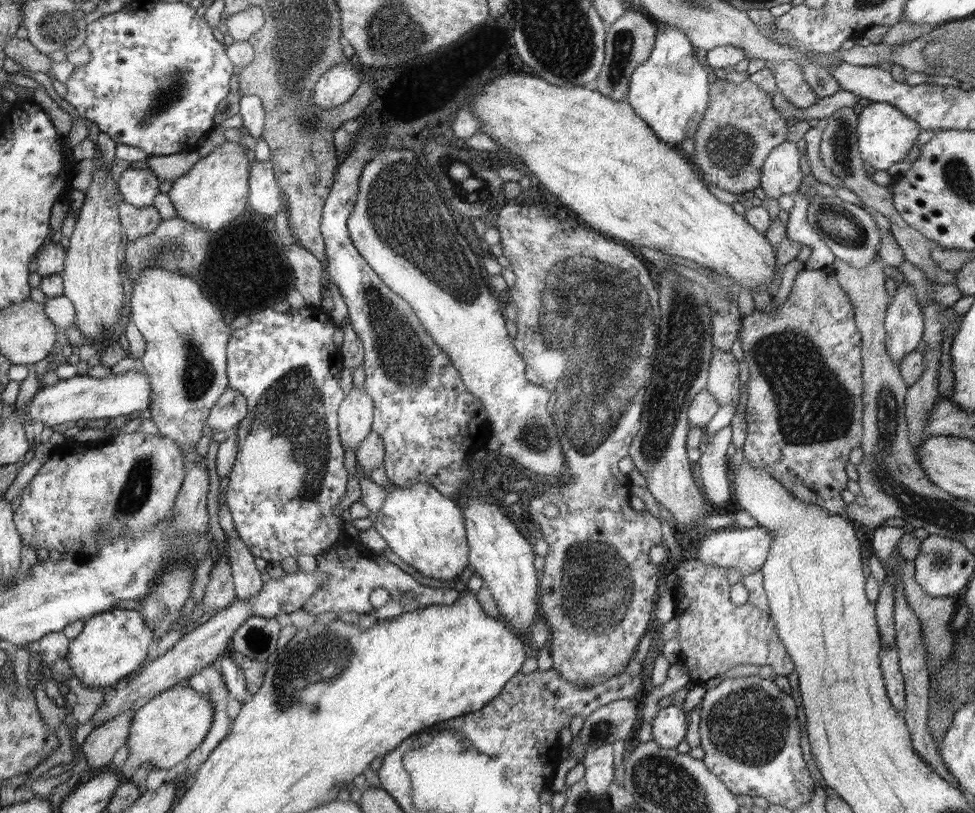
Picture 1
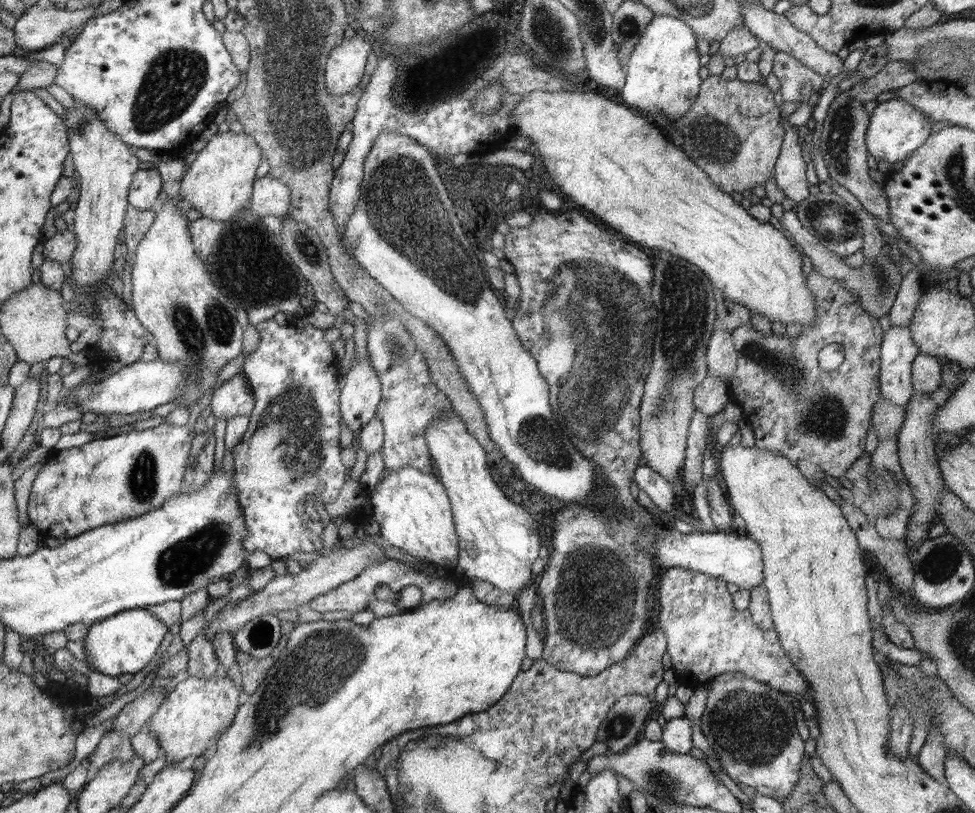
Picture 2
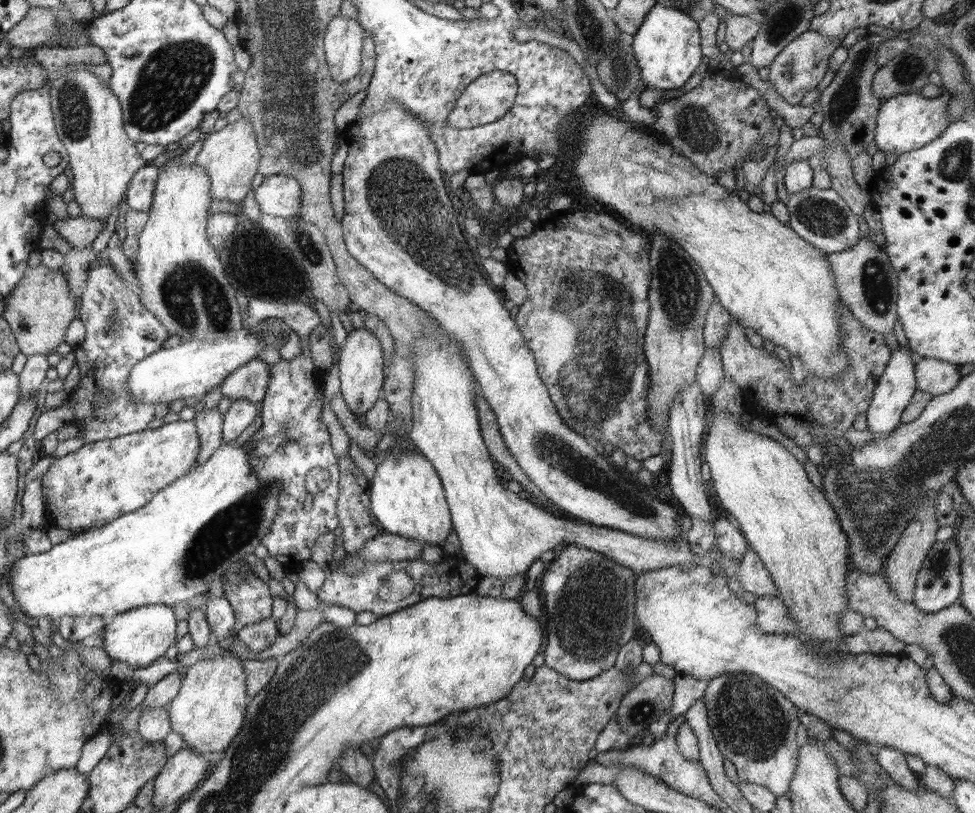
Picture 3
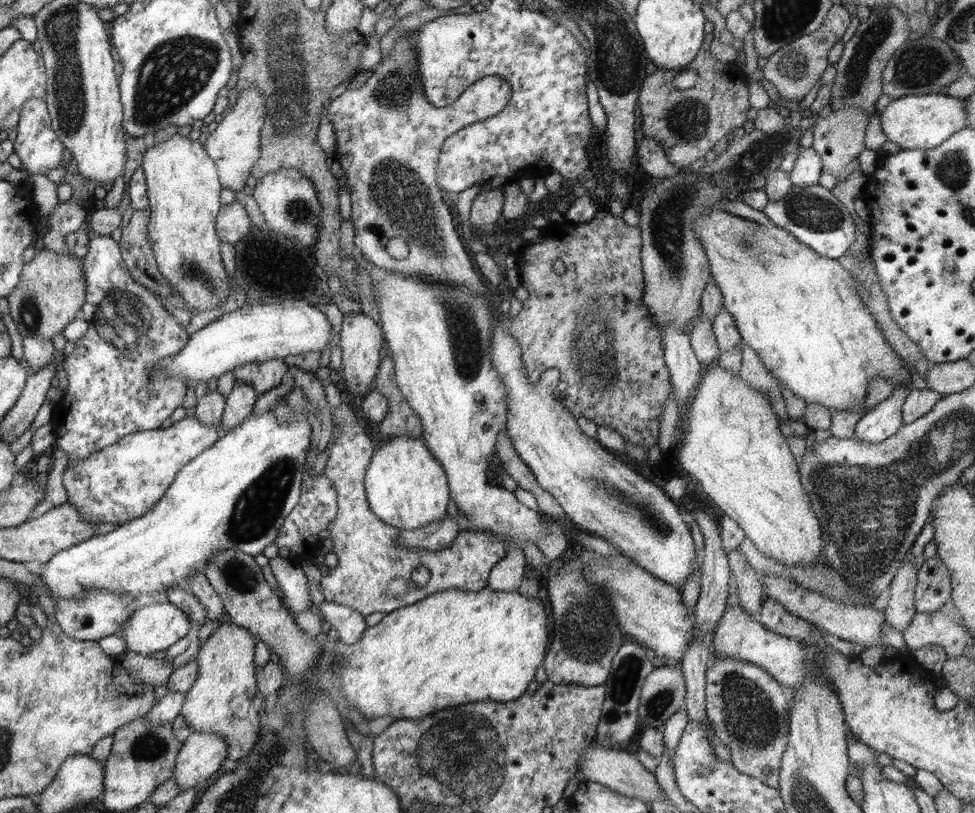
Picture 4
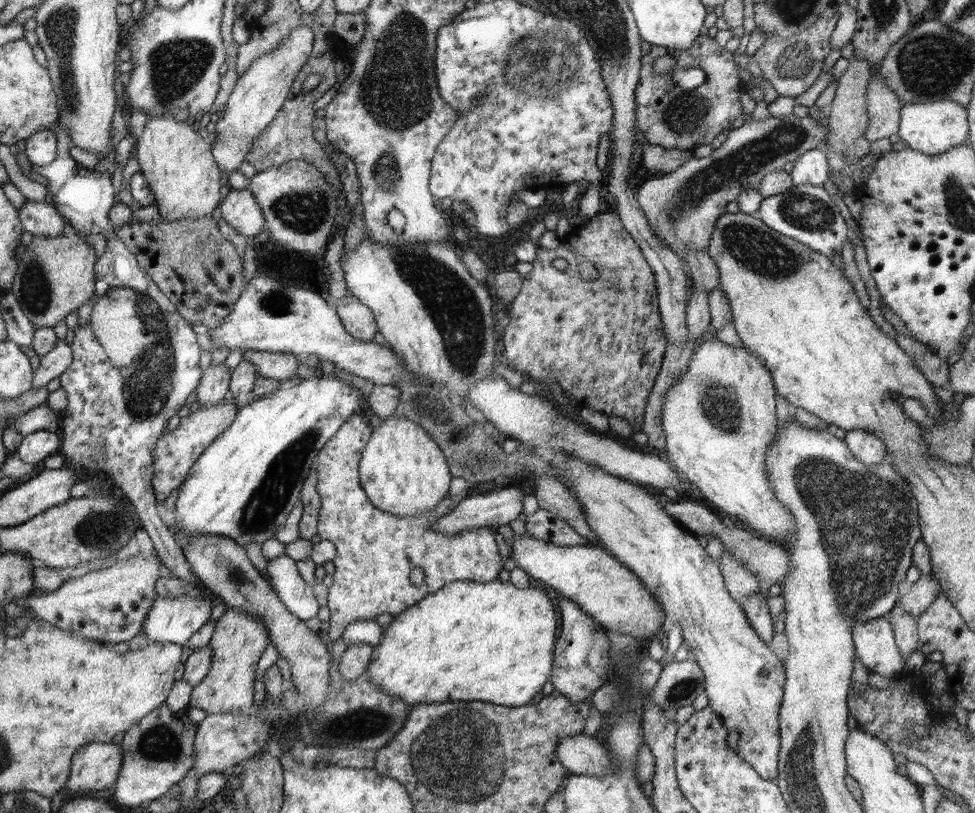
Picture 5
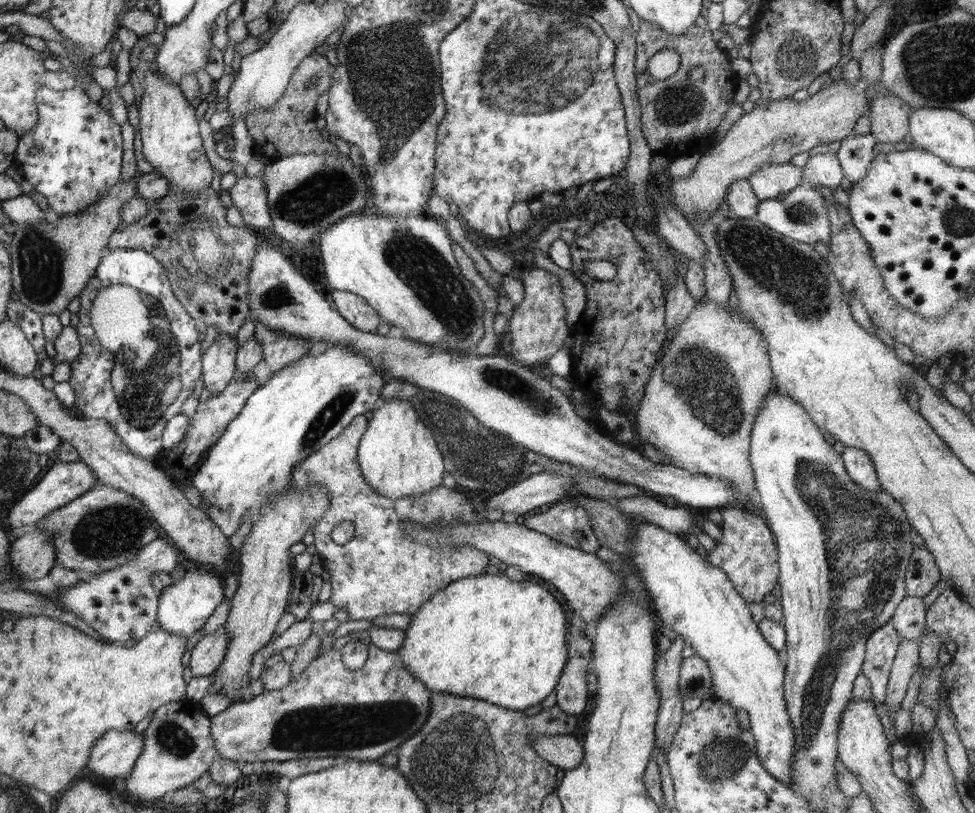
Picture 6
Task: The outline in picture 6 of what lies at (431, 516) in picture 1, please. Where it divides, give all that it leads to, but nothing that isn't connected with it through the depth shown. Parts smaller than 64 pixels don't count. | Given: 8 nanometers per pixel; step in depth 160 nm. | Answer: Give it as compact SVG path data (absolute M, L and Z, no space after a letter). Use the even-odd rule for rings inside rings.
M391 401L374 410L372 421L368 425L368 434L363 434L359 442L358 461L363 468L364 479L388 499L412 497L439 489L444 473L447 472L444 458L432 431L418 417L409 401Z

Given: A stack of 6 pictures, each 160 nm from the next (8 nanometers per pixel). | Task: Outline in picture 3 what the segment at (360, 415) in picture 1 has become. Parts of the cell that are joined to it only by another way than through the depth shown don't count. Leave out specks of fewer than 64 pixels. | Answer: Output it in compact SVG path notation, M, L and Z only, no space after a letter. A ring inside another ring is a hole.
M367 328L354 329L346 337L345 346L339 348L336 363L339 366L341 395L345 401L347 411L354 415L366 415L368 410L376 405L376 402L382 398L382 388L386 384L386 355L383 351L383 346L376 336L372 335L372 331Z

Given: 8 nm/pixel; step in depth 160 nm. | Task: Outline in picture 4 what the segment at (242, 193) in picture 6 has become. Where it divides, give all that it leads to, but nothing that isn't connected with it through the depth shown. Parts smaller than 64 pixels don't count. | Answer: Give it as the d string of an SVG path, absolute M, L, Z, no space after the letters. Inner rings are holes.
M235 200L220 210L219 220L215 222L215 226L222 242L234 244L250 232L250 226L254 226L254 222L251 221L246 206Z

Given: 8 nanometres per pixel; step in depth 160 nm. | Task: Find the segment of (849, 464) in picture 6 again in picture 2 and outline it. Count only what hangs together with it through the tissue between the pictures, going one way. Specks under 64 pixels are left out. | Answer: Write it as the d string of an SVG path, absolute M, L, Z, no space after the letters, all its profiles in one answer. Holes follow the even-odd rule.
M890 325L880 352L879 388L882 398L892 406L906 407L918 392L912 387L912 364L920 353L909 326Z

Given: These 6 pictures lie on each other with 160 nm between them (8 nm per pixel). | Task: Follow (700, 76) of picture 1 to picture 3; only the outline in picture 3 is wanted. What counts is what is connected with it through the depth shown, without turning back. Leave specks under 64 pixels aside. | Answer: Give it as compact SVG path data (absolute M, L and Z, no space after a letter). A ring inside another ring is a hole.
M656 4L632 36L632 50L639 68L639 82L646 88L674 90L682 88L700 66L702 51L698 21L684 11Z

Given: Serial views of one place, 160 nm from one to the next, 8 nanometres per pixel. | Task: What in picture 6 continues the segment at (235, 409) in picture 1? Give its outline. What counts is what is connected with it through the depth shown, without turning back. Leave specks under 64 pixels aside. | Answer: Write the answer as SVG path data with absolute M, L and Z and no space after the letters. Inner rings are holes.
M256 323L254 337L263 344L263 360L270 367L272 373L276 373L294 363L307 357L310 348L313 346L310 341L284 335L279 330L271 330L267 326Z

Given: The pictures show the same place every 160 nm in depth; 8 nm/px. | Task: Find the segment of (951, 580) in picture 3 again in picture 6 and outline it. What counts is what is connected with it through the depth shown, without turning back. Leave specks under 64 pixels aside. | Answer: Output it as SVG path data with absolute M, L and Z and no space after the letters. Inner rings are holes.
M906 597L900 601L896 611L890 620L899 634L900 640L903 638L920 640L925 632L927 622L927 610L924 605L924 597Z

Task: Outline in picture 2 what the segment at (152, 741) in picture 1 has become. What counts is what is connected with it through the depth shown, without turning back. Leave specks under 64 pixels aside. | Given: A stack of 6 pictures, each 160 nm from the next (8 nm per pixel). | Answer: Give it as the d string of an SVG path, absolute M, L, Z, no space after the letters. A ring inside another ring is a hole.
M188 676L181 680L150 718L146 726L158 739L167 764L178 764L188 756L200 756L227 730L239 710L241 693L229 676L210 678Z

